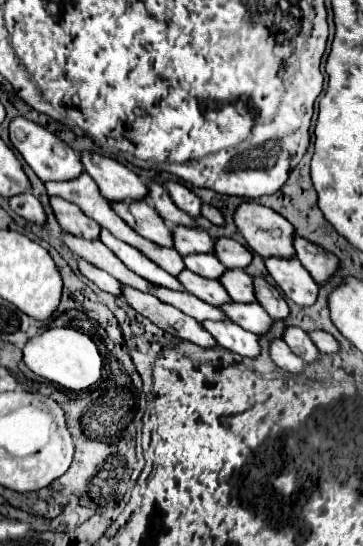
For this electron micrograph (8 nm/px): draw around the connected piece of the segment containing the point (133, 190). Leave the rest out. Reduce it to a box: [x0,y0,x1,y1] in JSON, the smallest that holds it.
[82,151,148,201]

